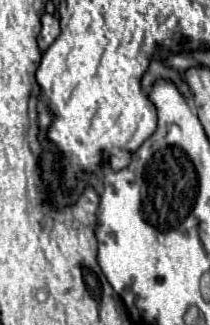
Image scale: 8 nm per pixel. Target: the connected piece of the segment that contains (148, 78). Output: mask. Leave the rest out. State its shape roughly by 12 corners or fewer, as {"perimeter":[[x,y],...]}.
{"perimeter":[[159,58],[149,60],[149,68],[141,76],[141,88],[149,90],[157,78],[171,80],[185,98],[191,98],[185,82],[165,68]]}

